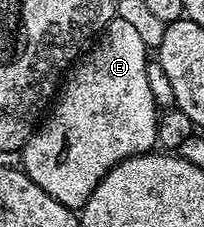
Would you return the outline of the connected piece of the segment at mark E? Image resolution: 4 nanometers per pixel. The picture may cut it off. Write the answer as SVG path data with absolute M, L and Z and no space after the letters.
M112 18L87 53L71 67L50 113L28 137L22 151L22 169L38 188L42 188L42 192L50 192L58 204L79 211L90 200L94 188L98 188L100 181L119 162L137 154L147 154L157 145L158 107L154 104L154 96L150 96L150 83L146 80L148 54L150 48L142 42L138 28L122 18Z

